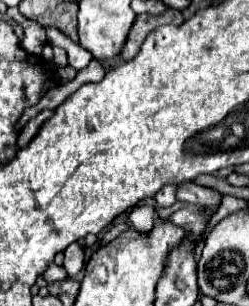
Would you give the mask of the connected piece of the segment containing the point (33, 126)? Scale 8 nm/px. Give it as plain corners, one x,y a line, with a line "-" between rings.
41,111
39,115
35,115
35,117
23,127
23,131
19,133
19,137
17,137
17,145
19,145
19,147
27,147
27,143
37,135
41,123
47,121
51,115
53,115
53,111

